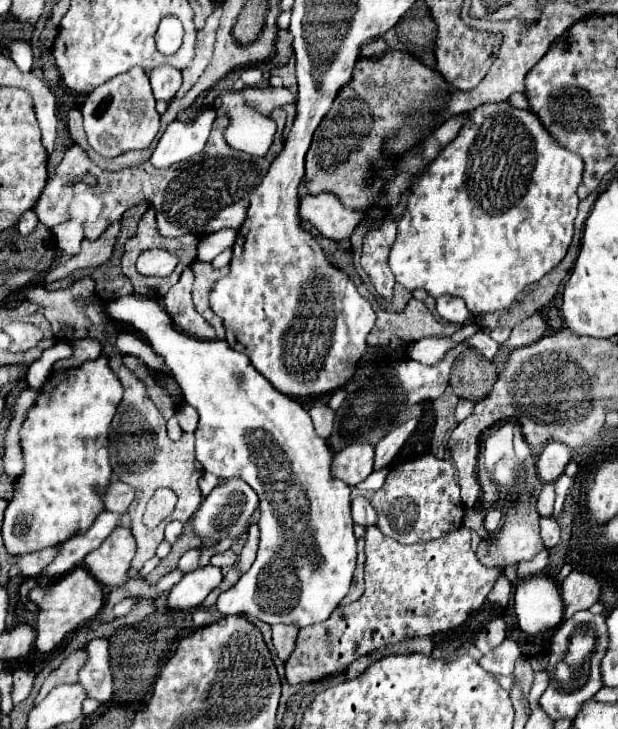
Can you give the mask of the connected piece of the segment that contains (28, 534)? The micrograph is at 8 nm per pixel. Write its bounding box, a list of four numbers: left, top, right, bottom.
[2,355,124,555]

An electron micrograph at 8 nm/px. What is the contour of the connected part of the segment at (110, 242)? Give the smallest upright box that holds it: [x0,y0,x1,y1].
[44,221,120,285]

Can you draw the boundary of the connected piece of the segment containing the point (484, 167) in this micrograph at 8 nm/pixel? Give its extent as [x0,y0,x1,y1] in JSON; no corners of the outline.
[388,101,584,315]

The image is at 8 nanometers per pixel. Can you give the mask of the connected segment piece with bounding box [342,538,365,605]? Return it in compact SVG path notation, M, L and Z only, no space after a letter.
M360 538L357 541L357 562L356 570L354 573L354 581L352 581L352 587L348 591L348 595L342 599L342 605L348 605L352 601L358 600L364 592L364 562L365 562L365 540Z

